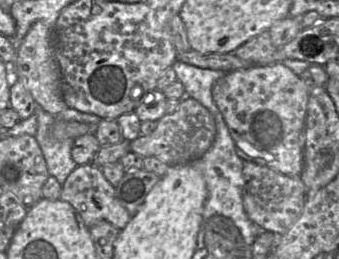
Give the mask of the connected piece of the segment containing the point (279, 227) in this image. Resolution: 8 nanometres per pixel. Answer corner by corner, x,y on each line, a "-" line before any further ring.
244,161
242,174
243,205
249,219
259,229
272,232
277,236
287,233
300,216
304,206
306,187
301,177
290,177
253,161

